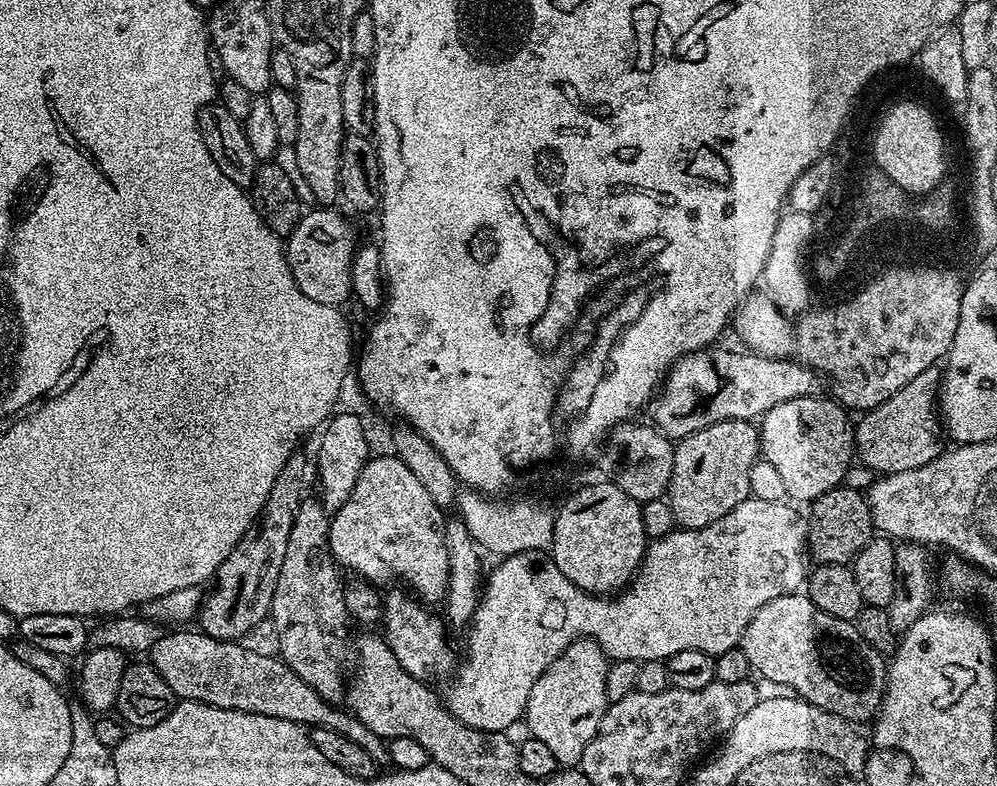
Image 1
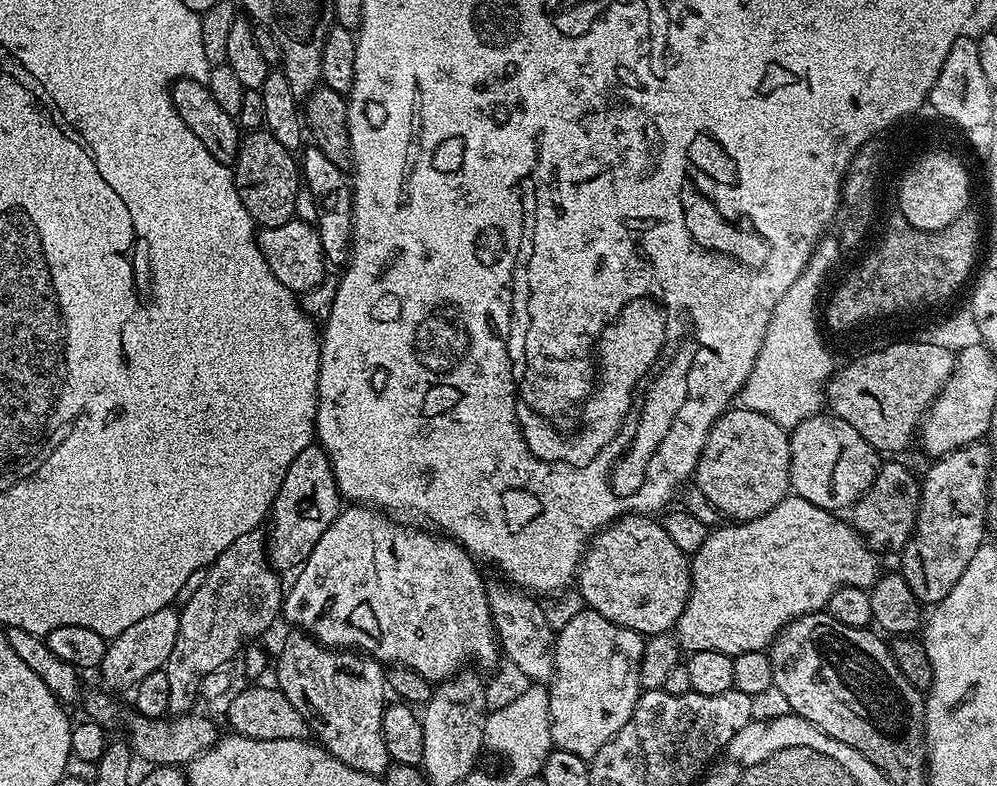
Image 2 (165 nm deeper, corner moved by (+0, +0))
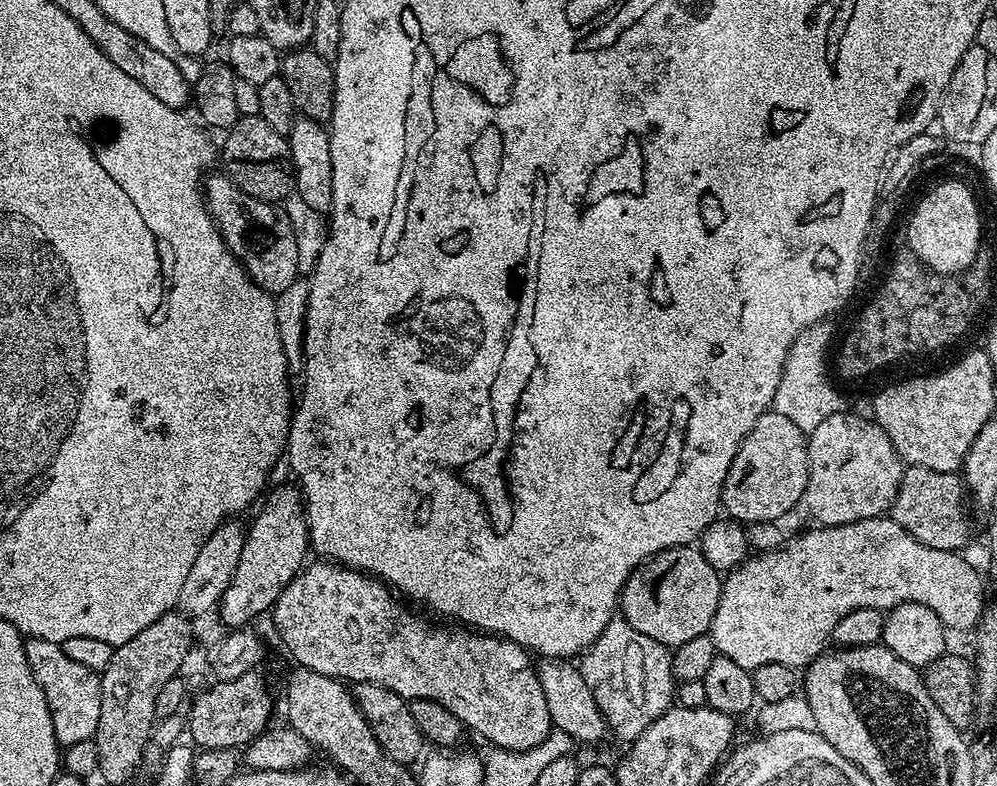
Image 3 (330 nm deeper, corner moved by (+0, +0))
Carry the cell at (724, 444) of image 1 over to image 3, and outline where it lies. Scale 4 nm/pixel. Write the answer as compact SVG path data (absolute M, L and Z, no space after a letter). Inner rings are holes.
M769 410L760 415L734 454L720 503L731 519L745 526L771 520L780 522L795 504L803 501L807 485L808 436L785 415Z

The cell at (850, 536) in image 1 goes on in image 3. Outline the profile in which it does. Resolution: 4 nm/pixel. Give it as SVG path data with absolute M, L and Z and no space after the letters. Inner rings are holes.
M910 464L905 467L898 494L894 498L890 515L902 530L909 532L922 546L934 546L934 550L947 552L960 552L968 544L968 512L964 509L966 504L966 489L964 481L957 473L926 470L926 466Z

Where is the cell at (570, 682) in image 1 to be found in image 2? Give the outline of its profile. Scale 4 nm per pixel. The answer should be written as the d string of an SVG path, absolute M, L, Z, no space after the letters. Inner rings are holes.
M583 610L584 612L576 612L564 624L564 629L559 629L558 635L554 640L556 649L556 670L552 674L548 689L548 713L550 714L550 738L553 745L561 752L569 752L570 754L578 754L586 761L591 761L594 754L598 754L598 750L602 750L602 746L606 746L606 742L610 742L610 738L614 738L614 734L618 734L618 730L622 730L622 726L626 726L626 722L630 722L630 714L634 714L634 706L640 700L640 663L642 662L642 650L644 649L645 637L639 632L618 626L614 622L610 622L606 618L602 618L602 614L591 610Z

